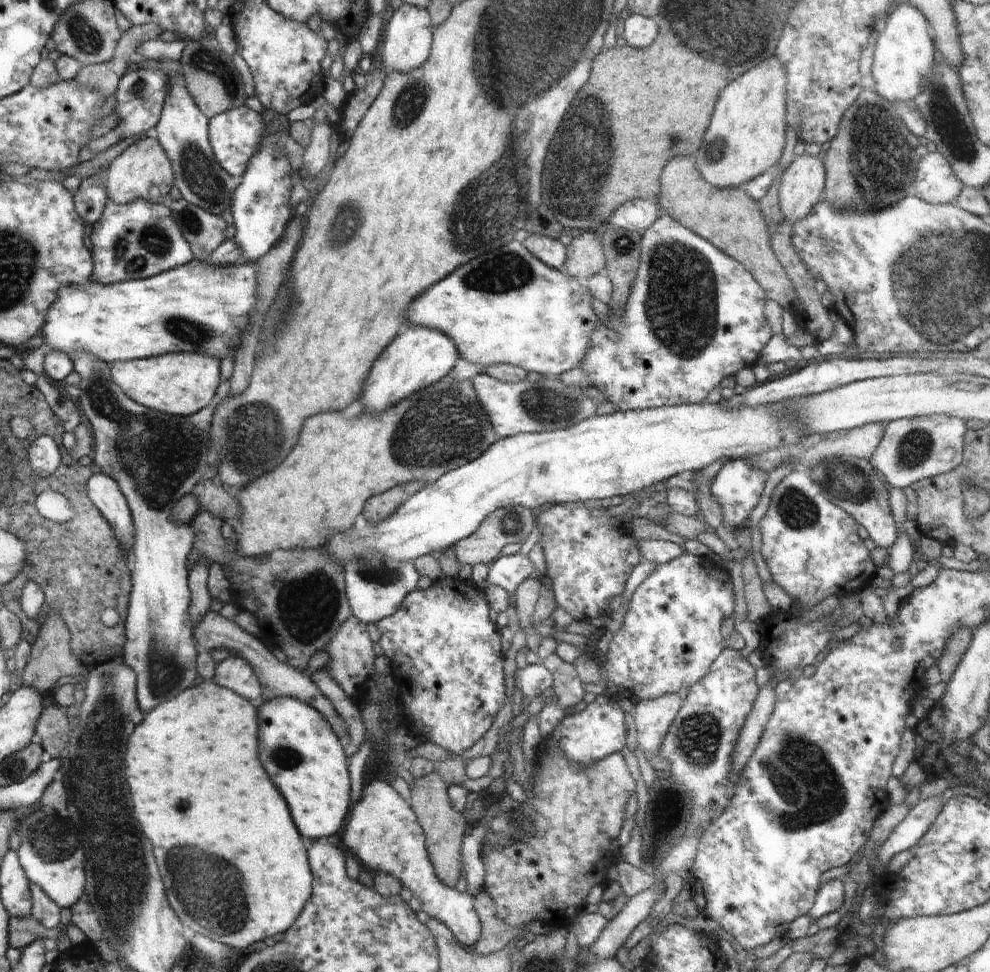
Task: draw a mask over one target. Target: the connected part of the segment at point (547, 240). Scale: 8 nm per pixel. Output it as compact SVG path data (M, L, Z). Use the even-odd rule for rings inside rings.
M530 234L523 244L540 262L558 270L565 270L566 247L558 239L546 235Z

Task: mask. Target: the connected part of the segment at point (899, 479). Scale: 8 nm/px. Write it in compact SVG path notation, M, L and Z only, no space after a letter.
M945 414L914 417L911 419L898 419L887 422L883 428L883 435L870 458L871 465L882 476L889 488L897 489L911 486L916 481L934 478L954 470L963 459L964 433L966 432L965 420Z

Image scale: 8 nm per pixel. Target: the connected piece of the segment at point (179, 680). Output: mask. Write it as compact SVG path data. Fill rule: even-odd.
M74 351L69 354L74 370L80 376L78 387L80 395L76 402L81 414L93 433L93 467L99 472L111 476L121 487L122 494L133 513L135 539L132 550L132 596L129 598L128 620L125 622L126 642L122 650L124 662L137 674L137 698L144 714L171 698L184 692L198 676L198 652L194 648L192 621L188 614L191 603L189 589L189 562L193 553L197 532L188 524L176 524L173 509L178 501L205 478L204 468L208 466L208 448L210 448L210 422L219 406L229 396L230 381L221 382L216 394L208 406L197 413L183 417L166 414L151 409L131 399L112 379L111 363L98 358L98 355L86 351ZM130 436L134 436L134 450L130 450Z

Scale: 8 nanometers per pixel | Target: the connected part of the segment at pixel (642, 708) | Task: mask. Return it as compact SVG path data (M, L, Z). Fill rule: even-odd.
M666 693L655 699L640 701L632 716L636 721L637 740L646 759L658 755L658 749L683 700L678 693Z

